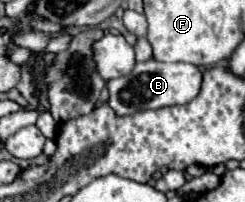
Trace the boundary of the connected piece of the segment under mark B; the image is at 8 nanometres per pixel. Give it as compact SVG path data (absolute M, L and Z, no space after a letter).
M150 58L146 62L136 64L128 76L120 76L116 80L106 82L108 104L116 116L128 116L142 110L156 110L156 108L174 106L174 104L186 104L196 98L196 94L200 92L200 84L202 84L200 68L184 62L166 64Z

